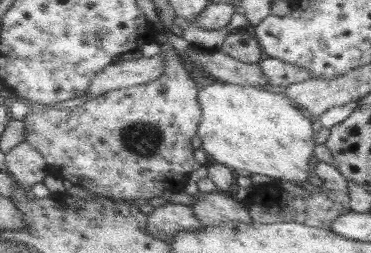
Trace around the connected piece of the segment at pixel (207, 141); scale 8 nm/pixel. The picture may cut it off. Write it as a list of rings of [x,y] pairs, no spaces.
[[[217,80],[199,88],[197,99],[202,114],[196,135],[201,139],[201,148],[210,162],[221,163],[232,170],[246,169],[252,174],[268,175],[277,183],[289,181],[304,188],[309,187],[307,178],[312,173],[309,159],[313,157],[316,144],[313,139],[314,127],[308,114],[276,92]]]

